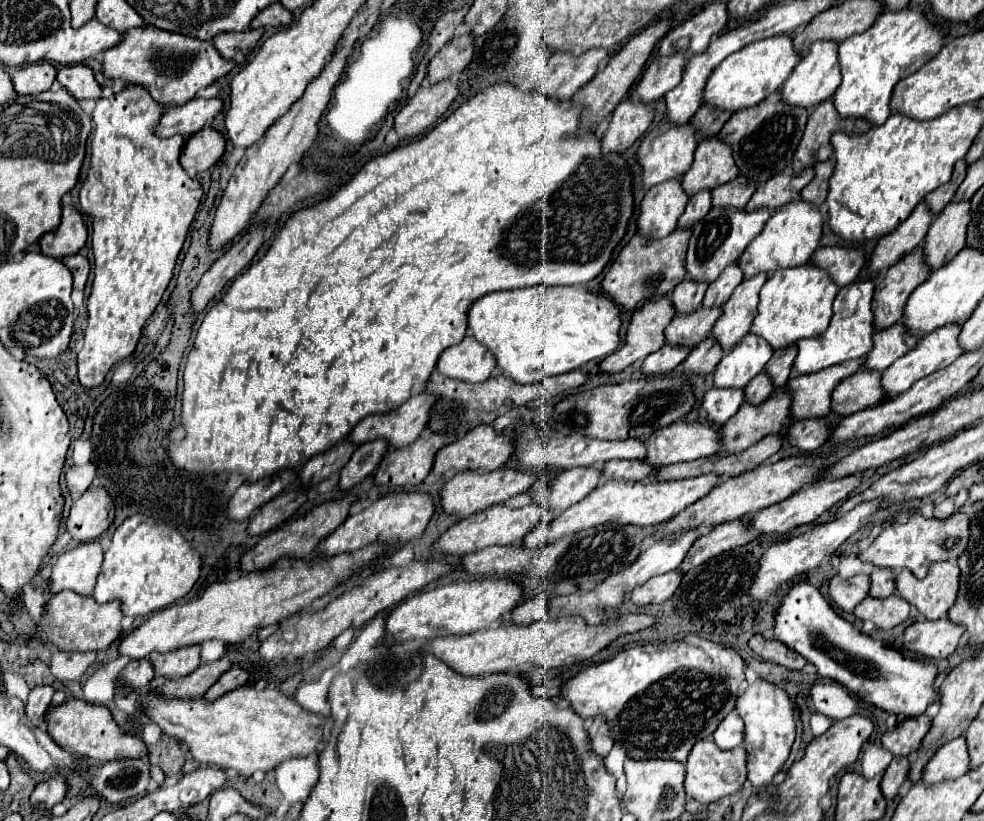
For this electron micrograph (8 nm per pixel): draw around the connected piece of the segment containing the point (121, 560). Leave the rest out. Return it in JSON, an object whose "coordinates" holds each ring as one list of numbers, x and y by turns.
{"coordinates":[[128,516,114,532,112,544,104,554,104,566,94,588,94,600,104,604,114,598,122,600,122,610,128,616,144,616,162,610,186,596,200,578,202,558,184,540,184,536,170,528,170,524,150,516]]}

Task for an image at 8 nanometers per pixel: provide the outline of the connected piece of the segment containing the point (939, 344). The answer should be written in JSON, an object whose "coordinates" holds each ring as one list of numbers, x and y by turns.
{"coordinates":[[948,324,946,328,938,328,938,332,930,332,930,336,924,336,914,350,906,352,898,362,886,368,882,374,882,386,886,390,886,396,894,398,900,392,906,392,916,380,930,376,940,368,950,366,962,354,962,346,958,344,958,332,960,332,960,324]]}

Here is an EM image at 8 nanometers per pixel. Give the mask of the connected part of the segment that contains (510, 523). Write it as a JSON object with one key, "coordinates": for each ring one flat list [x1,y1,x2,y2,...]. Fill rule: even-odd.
{"coordinates":[[498,504,498,506,492,506,492,508,486,508,486,510,478,512,478,514,472,514,468,518,462,518,458,524,448,528,440,536,440,540,434,544,434,550,446,552,446,554,470,554,470,552,478,552,478,550,482,550,486,546,516,544,536,524,548,522,552,518,554,518,554,512,550,508,546,508,546,504,528,504,524,508,508,508,504,504]]}

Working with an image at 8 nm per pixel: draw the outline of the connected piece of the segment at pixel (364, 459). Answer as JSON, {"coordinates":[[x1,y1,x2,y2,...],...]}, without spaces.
{"coordinates":[[378,438,374,442,362,444,354,452,354,456,348,460,348,464,340,472,340,484,338,484,340,490,350,490,354,484,358,484,362,478,366,478,368,474,372,474,378,468,382,456,386,454,386,450,390,446,388,442,386,444,384,442,386,440]]}

